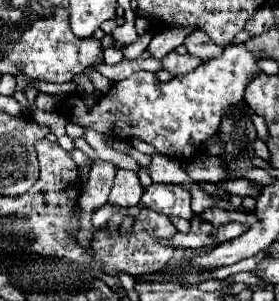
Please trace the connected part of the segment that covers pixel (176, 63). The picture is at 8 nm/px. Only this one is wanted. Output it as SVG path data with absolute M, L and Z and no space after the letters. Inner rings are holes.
M172 50L172 52L168 52L168 54L162 58L162 64L164 64L164 70L172 72L174 76L178 76L178 74L186 74L186 72L192 72L194 68L198 68L198 66L202 64L202 60L196 58L196 56L192 56L192 54L180 56L180 54L176 54L176 52Z

